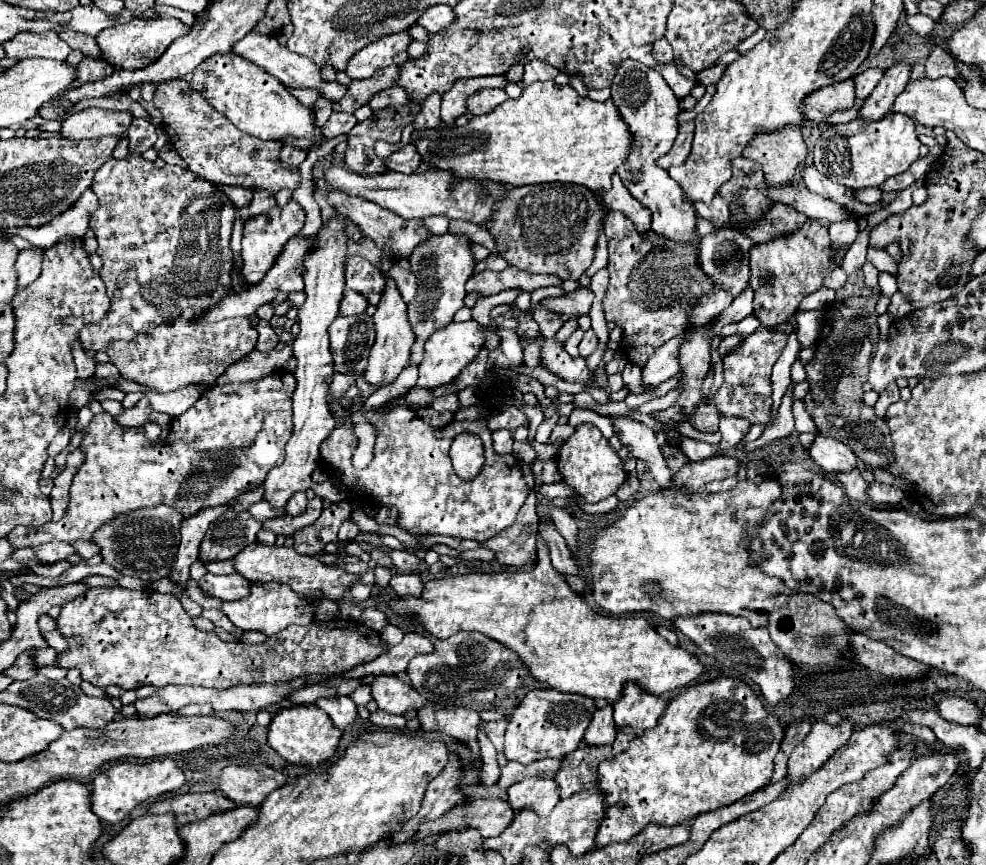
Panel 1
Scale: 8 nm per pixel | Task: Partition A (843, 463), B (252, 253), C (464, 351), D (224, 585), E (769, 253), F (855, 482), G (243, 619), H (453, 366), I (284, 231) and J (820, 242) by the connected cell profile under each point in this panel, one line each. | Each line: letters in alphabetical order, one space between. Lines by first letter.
A
B I
C H
D
E J
F
G

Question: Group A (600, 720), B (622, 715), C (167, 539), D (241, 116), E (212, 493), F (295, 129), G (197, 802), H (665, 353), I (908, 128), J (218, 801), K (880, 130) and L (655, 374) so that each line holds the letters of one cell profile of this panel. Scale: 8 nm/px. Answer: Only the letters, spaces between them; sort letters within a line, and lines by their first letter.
A
B
C
D F
E
G J
H L
I K

